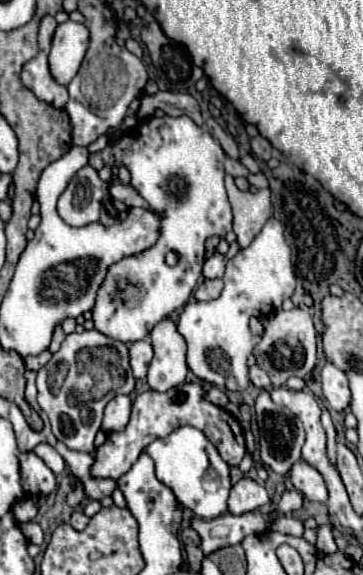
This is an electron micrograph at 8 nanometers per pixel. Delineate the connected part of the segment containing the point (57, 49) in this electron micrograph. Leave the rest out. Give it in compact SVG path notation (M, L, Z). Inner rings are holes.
M66 21L56 27L52 51L48 55L50 73L56 83L68 85L76 75L88 49L88 29L82 23Z

